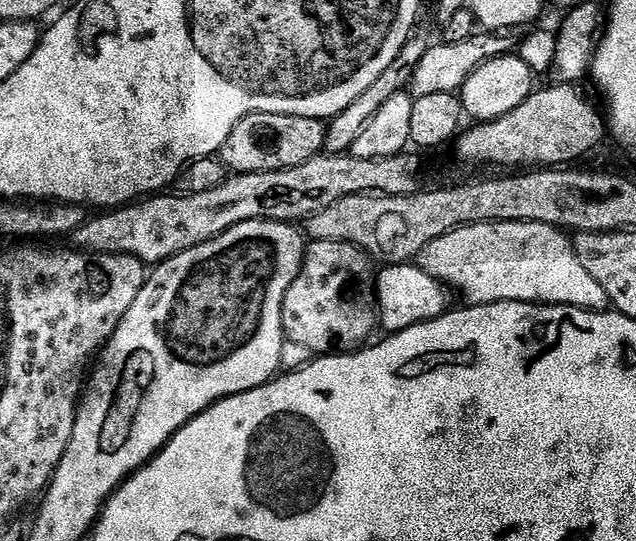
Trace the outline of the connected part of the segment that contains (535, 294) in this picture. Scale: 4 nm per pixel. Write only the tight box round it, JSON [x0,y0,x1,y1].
[416,220,611,312]

